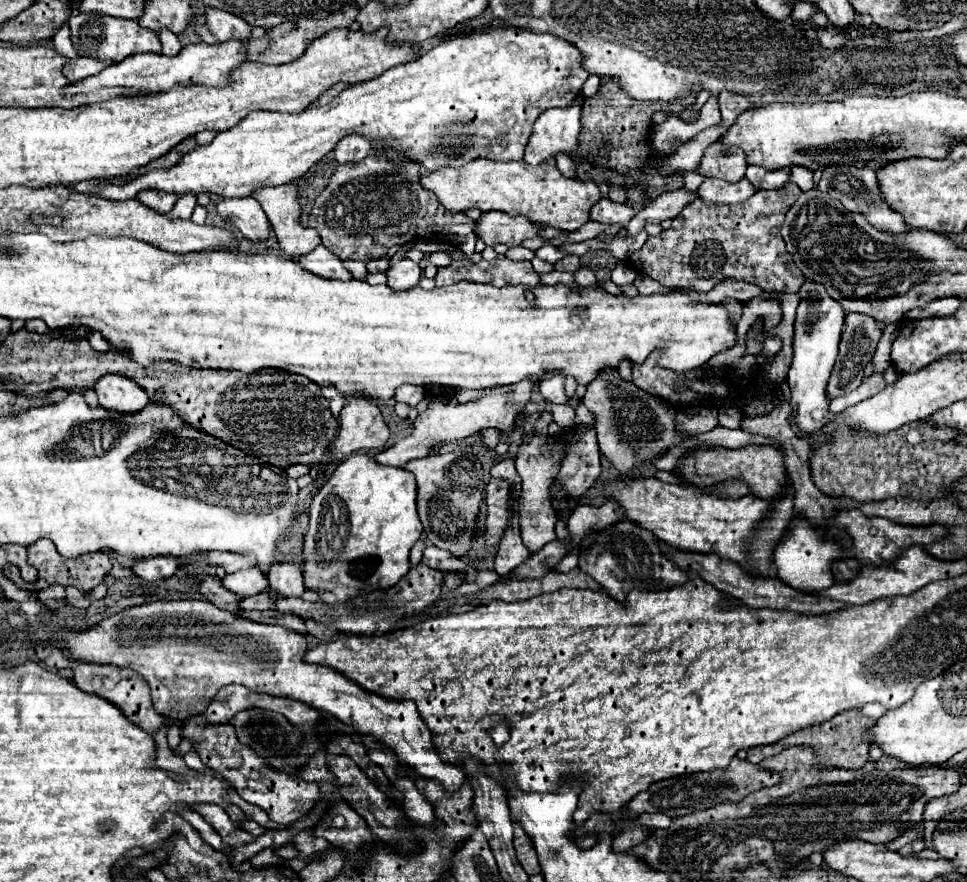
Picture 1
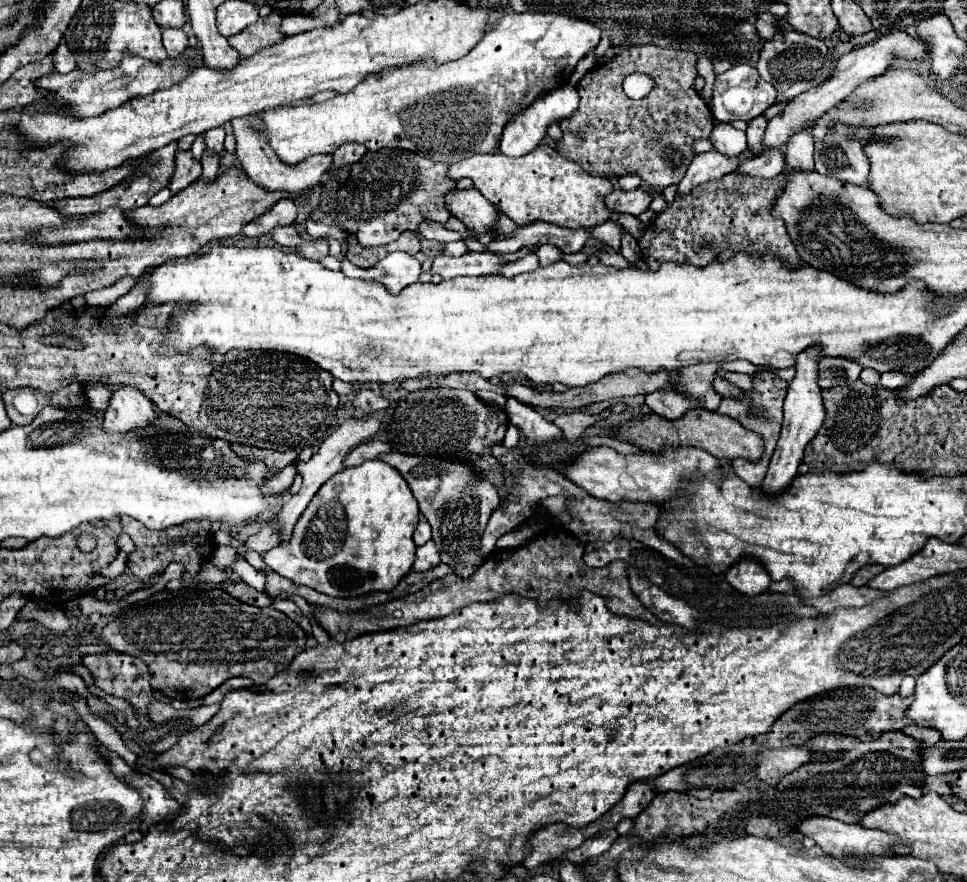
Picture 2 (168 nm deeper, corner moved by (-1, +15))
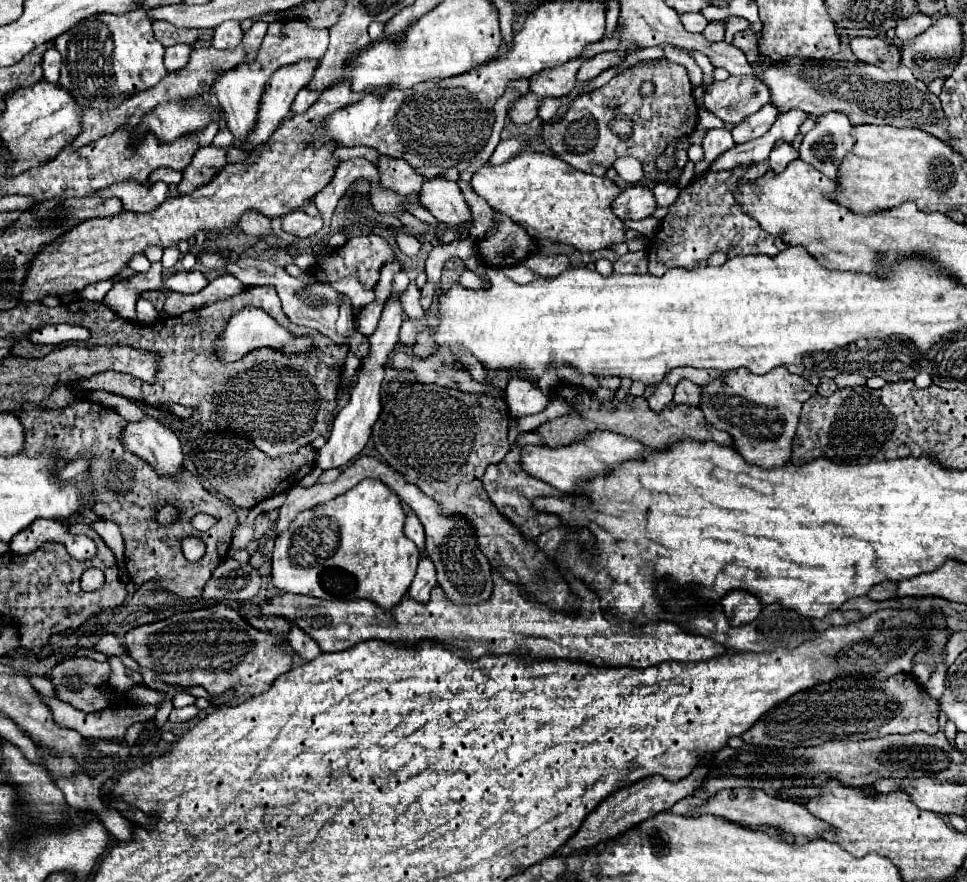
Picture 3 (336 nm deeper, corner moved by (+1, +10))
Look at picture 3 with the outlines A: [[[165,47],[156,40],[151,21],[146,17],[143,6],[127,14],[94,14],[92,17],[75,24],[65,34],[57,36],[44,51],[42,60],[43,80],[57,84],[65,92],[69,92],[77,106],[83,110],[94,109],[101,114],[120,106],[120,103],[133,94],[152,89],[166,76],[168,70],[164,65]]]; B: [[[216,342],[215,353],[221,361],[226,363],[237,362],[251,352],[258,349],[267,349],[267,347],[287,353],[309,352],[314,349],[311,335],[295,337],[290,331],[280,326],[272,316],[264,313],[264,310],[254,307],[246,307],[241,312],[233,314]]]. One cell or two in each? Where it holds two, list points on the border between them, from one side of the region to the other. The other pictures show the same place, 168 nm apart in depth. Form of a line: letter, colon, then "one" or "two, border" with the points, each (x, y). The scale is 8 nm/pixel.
A: two, border (51, 44), (60, 54), (60, 73), (57, 83)
B: one

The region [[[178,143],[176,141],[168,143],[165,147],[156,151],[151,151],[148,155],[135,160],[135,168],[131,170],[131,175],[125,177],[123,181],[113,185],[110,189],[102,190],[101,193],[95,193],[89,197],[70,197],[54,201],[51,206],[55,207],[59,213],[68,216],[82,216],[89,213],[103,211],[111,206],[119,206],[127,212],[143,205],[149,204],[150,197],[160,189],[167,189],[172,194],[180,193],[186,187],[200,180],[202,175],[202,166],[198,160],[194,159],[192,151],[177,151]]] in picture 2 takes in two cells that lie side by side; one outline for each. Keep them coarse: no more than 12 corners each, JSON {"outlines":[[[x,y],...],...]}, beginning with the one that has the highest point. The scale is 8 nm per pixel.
{"outlines":[[[176,141],[135,160],[131,175],[89,197],[51,206],[82,216],[119,206],[149,204],[167,188],[175,168]],[[177,151],[167,190],[180,193],[200,180],[192,151]]]}

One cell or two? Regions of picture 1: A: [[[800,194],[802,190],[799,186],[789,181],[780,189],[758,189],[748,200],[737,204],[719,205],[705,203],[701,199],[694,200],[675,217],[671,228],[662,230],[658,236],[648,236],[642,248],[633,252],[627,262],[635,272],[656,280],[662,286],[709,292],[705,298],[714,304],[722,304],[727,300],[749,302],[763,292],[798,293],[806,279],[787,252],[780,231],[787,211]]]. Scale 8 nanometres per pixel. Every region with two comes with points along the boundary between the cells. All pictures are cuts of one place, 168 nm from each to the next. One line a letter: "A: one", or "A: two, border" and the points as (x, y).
A: two, border (764, 291), (756, 284), (727, 278), (717, 283), (709, 292)

